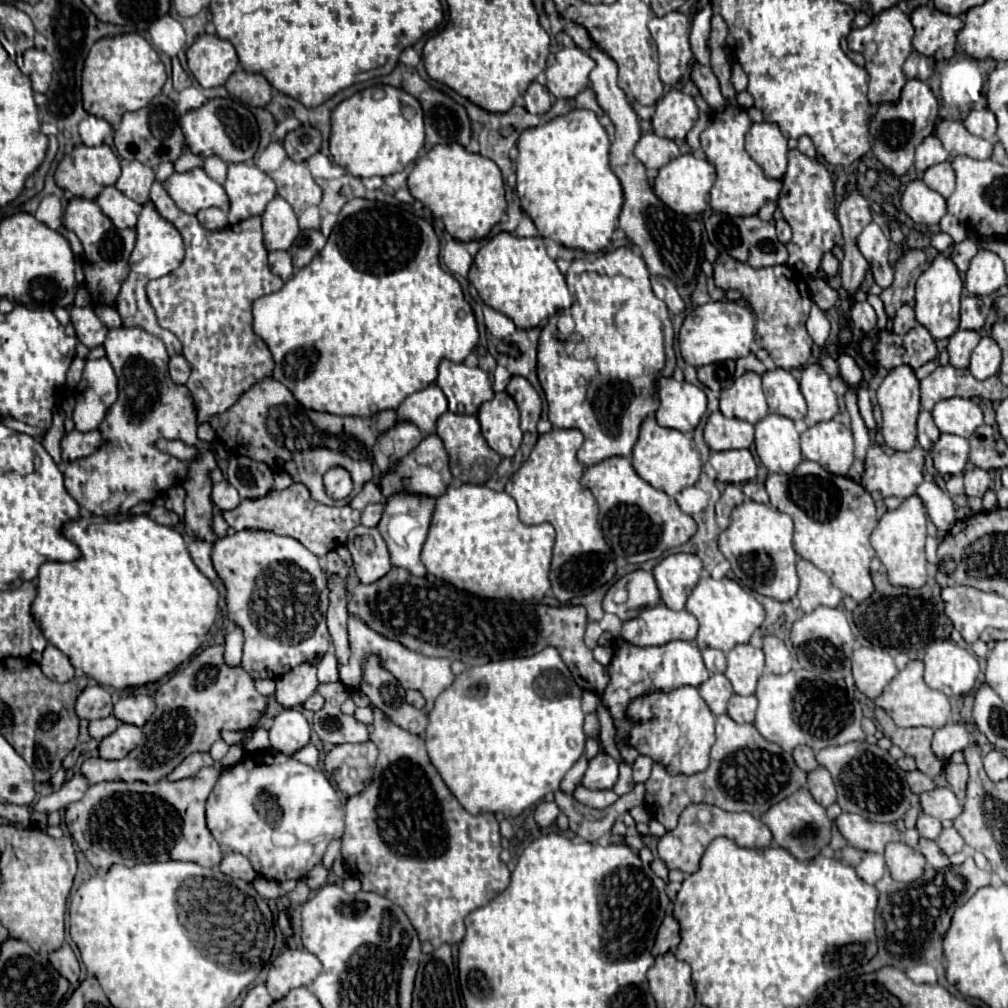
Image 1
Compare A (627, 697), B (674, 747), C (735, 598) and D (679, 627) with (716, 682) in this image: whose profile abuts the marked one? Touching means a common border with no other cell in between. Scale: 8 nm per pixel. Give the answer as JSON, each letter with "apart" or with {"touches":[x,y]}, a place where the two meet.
{"A":{"touches":[705,681]},"B":{"touches":[704,700]},"C":"apart","D":"apart"}

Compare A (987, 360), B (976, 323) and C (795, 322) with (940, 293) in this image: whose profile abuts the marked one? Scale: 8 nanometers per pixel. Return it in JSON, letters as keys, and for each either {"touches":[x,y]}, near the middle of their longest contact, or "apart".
{"A":"apart","B":{"touches":[959,310]},"C":"apart"}

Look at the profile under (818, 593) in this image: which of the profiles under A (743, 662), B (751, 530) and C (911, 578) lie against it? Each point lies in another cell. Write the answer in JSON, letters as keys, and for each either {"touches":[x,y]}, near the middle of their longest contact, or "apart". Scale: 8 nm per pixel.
{"A":"apart","B":{"touches":[797,573]},"C":"apart"}

